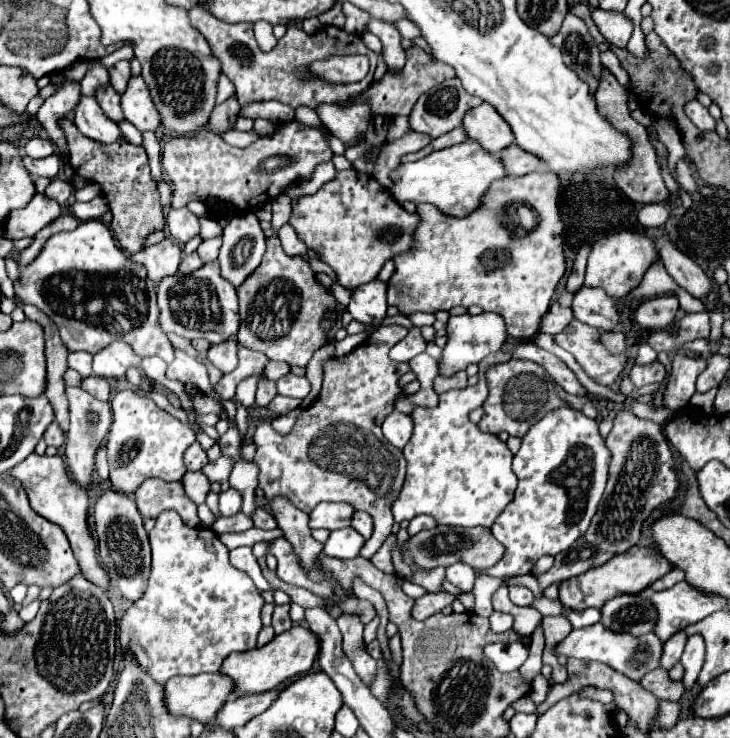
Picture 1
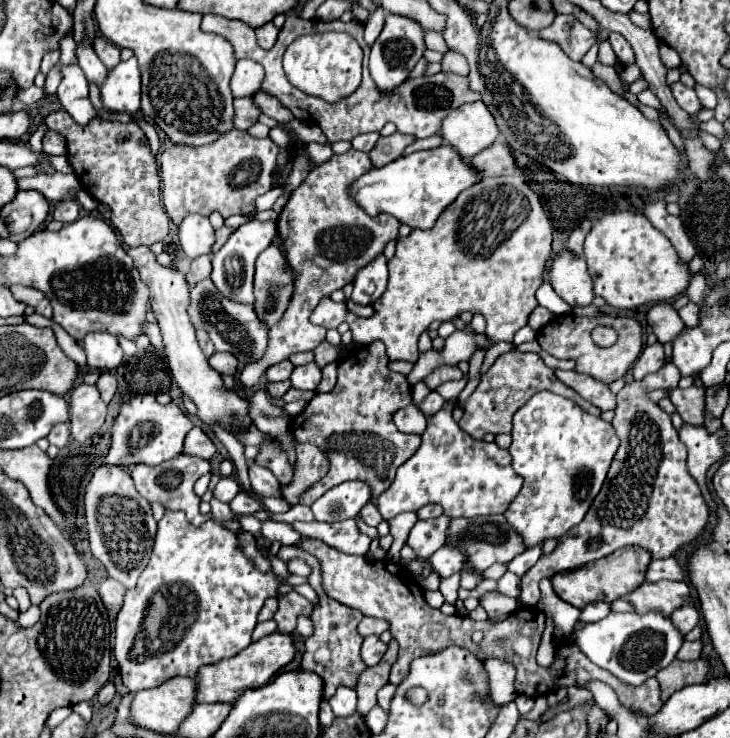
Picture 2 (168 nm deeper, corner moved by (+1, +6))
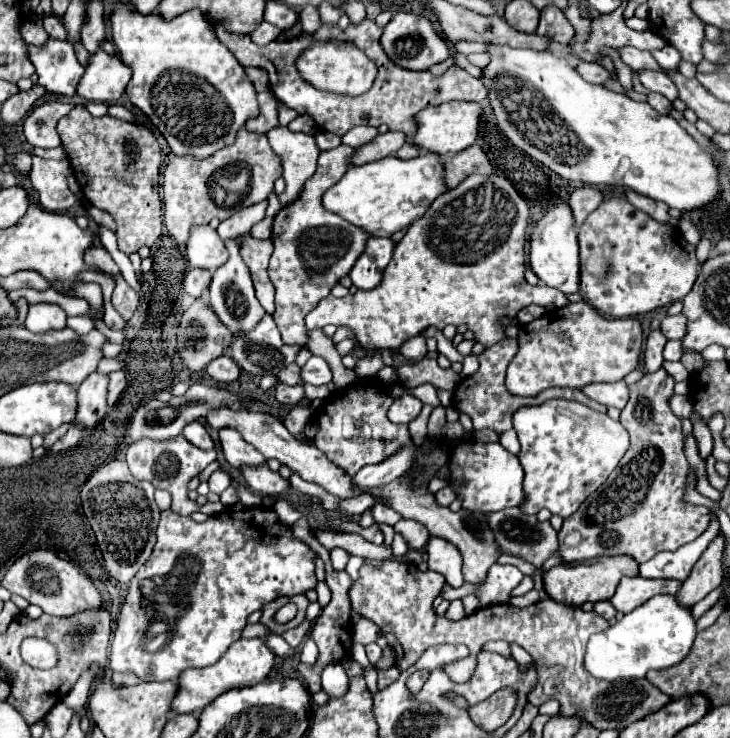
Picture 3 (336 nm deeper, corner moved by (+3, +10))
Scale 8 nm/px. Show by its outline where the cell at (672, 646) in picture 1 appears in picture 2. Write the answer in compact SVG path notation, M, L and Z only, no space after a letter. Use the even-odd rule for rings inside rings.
M686 604L684 608L678 608L678 610L670 616L670 620L676 624L676 628L680 628L680 634L686 636L686 632L690 632L690 630L698 624L700 614L698 614L698 610L696 610L694 604Z

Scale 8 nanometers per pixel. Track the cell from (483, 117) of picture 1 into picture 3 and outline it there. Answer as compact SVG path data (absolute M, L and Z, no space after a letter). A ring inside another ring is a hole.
M448 102L434 108L424 108L424 112L418 112L418 128L410 138L410 144L438 154L438 156L452 156L456 152L462 152L464 148L472 146L478 140L478 124L480 124L482 108L478 102Z

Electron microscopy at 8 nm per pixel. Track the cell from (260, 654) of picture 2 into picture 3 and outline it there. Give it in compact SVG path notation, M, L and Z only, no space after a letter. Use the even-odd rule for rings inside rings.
M242 638L234 642L216 664L208 668L188 668L186 672L182 672L182 676L178 678L178 692L172 700L172 712L176 714L200 712L206 704L210 704L220 694L232 688L246 688L262 682L266 674L272 670L272 664L274 664L274 654L266 648L262 638L252 638L252 640Z

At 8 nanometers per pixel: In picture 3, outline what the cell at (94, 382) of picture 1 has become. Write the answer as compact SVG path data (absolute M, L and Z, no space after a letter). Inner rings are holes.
M118 370L110 374L110 386L108 386L108 406L114 406L120 398L120 394L124 392L128 380L126 380L126 372Z

